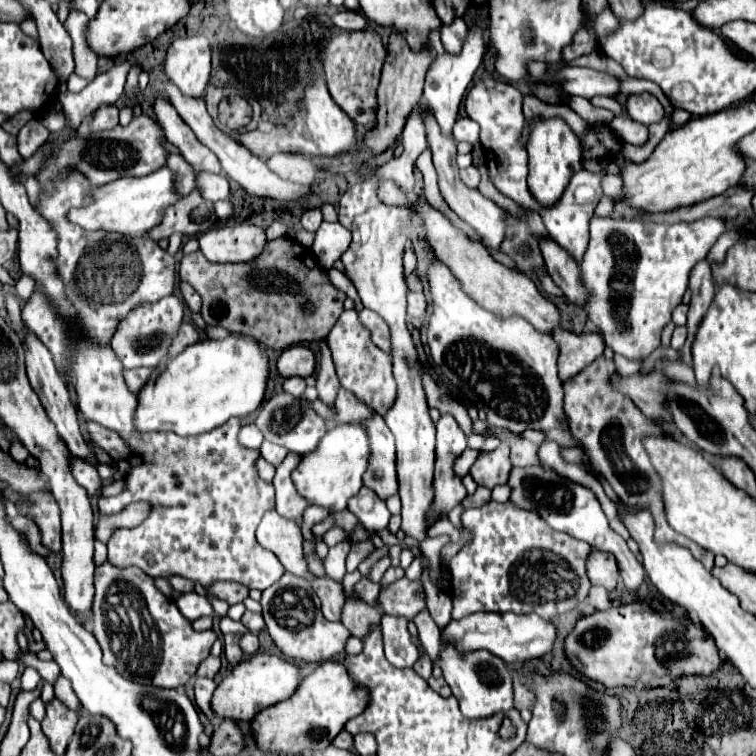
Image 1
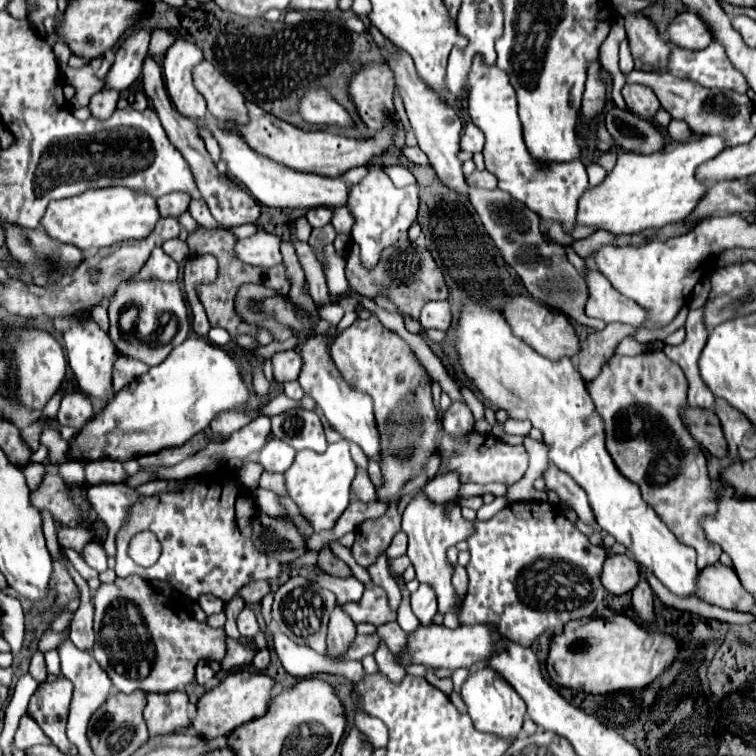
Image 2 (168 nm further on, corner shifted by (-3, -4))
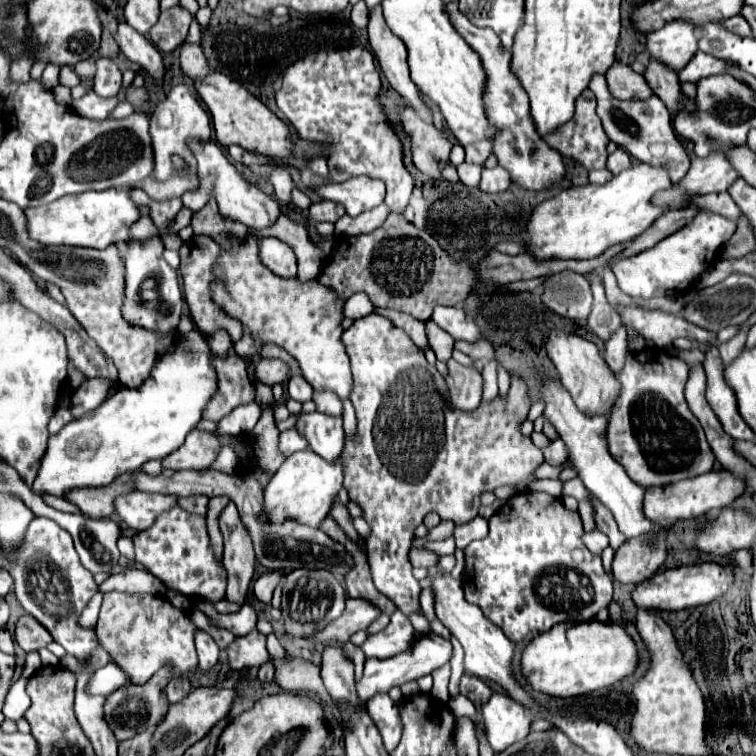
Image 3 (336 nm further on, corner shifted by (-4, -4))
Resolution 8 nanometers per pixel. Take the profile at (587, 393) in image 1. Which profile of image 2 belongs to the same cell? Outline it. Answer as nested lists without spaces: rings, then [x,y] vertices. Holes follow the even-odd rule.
[[[644,351],[636,357],[614,355],[588,387],[588,393],[604,419],[606,447],[616,467],[620,469],[622,475],[626,475],[626,479],[630,479],[640,487],[644,501],[654,507],[654,511],[676,535],[676,539],[696,549],[698,569],[702,569],[718,563],[722,549],[716,543],[708,541],[702,529],[702,519],[706,515],[714,515],[718,511],[718,505],[712,497],[712,487],[710,487],[712,479],[708,477],[706,455],[700,443],[692,439],[692,433],[688,431],[682,419],[682,411],[686,405],[686,391],[688,391],[688,381],[684,371],[674,361],[670,361],[662,351]]]

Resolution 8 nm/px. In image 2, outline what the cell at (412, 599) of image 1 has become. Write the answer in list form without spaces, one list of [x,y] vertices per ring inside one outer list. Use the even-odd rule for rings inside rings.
[[[372,585],[364,591],[358,603],[346,603],[344,613],[350,615],[354,623],[372,623],[382,625],[388,621],[396,621],[396,611],[390,609],[388,597],[382,587]]]

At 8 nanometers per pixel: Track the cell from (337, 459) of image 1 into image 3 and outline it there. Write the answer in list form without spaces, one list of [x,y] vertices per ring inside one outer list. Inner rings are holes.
[[[311,449],[289,455],[265,487],[265,513],[261,523],[281,523],[287,517],[293,517],[303,525],[319,527],[343,489],[343,475],[345,467],[341,457],[335,461],[325,461]]]

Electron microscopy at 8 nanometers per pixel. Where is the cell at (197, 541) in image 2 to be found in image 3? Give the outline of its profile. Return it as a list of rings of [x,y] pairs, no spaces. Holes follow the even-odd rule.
[[[177,505],[157,515],[151,527],[139,531],[131,539],[135,545],[135,561],[141,563],[149,573],[159,577],[169,589],[205,601],[217,601],[225,597],[227,569],[215,555],[207,533],[205,515],[191,513]]]

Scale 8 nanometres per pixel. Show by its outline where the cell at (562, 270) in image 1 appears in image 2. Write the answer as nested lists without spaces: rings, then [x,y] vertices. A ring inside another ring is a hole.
[[[588,269],[584,273],[584,279],[590,289],[590,297],[586,303],[588,317],[598,317],[606,323],[626,323],[634,329],[640,329],[646,323],[646,309],[620,295],[600,271]]]

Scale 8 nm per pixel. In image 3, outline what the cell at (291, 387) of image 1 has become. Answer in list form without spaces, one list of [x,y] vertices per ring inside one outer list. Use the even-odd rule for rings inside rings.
[[[299,375],[291,377],[289,383],[287,383],[287,393],[291,399],[299,401],[299,403],[305,403],[305,401],[311,401],[311,395],[313,395],[313,387]]]

